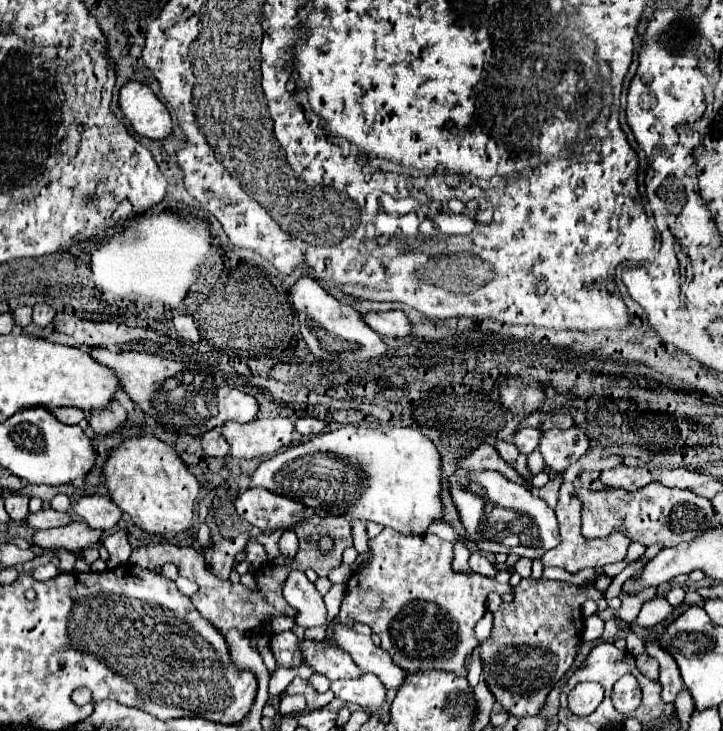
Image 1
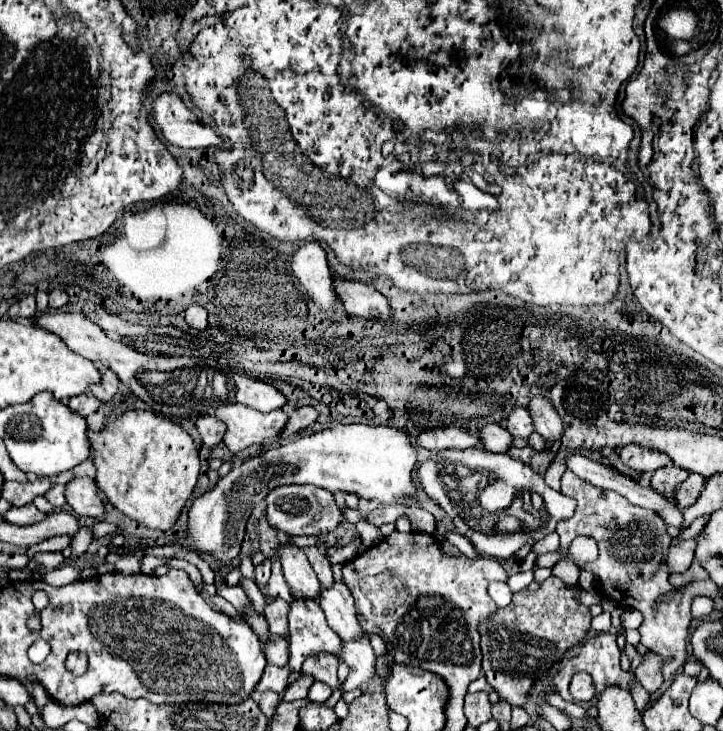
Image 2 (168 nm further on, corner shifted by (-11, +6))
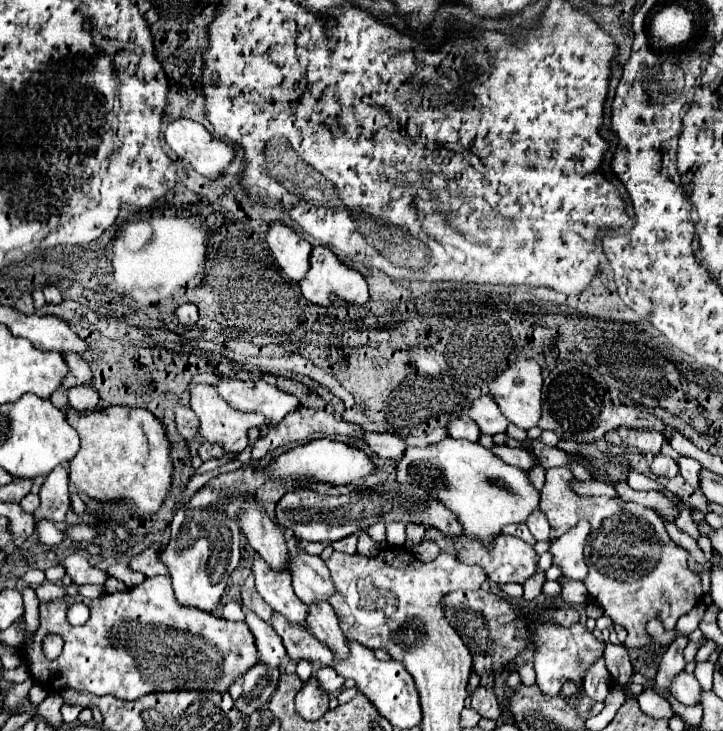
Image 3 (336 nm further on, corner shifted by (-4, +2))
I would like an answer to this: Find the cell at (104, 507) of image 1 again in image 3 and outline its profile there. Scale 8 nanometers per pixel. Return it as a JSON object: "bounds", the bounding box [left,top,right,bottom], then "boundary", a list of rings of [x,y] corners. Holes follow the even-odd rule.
{"bounds":[34,466,72,522],"boundary":[[[56,466],[40,490],[40,508],[36,510],[34,520],[38,522],[40,518],[48,518],[54,522],[64,522],[70,508],[72,502],[68,494],[68,470],[64,466]]]}

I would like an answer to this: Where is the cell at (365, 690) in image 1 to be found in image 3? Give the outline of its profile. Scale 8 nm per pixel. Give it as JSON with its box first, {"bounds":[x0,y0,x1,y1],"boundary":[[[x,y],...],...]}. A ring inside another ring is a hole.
{"bounds":[308,602,348,660],"boundary":[[[328,602],[310,606],[308,628],[320,642],[332,648],[336,660],[348,660],[348,638],[340,632],[340,622],[336,620],[336,612],[332,612]]]}

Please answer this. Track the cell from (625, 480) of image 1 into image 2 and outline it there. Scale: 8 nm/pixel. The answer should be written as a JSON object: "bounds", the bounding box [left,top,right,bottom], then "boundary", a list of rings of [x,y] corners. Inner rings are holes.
{"bounds":[620,444,671,473],"boundary":[[[637,444],[623,446],[620,452],[620,458],[629,466],[629,468],[640,473],[654,472],[659,466],[667,466],[671,459],[666,453],[657,450],[647,450]]]}

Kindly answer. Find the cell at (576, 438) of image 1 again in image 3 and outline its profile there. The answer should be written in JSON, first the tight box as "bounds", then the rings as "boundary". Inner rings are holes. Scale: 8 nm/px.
{"bounds":[490,360,542,430],"boundary":[[[534,360],[516,362],[490,384],[490,392],[512,424],[524,430],[538,426],[542,412],[542,376]]]}

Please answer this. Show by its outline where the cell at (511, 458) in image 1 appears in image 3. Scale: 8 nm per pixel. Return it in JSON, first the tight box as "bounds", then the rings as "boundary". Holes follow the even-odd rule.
{"bounds":[448,418,480,442],"boundary":[[[456,418],[448,424],[448,432],[450,432],[452,438],[462,438],[462,440],[468,440],[468,442],[480,440],[480,428],[476,428],[476,424],[472,424],[472,420]]]}

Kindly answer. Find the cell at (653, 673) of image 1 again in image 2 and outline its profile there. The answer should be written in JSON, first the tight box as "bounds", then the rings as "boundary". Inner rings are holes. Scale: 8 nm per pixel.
{"bounds":[633,654,663,692],"boundary":[[[649,654],[635,670],[633,670],[635,678],[643,684],[643,688],[647,692],[655,692],[657,688],[661,688],[663,678],[661,678],[661,660],[655,654]]]}

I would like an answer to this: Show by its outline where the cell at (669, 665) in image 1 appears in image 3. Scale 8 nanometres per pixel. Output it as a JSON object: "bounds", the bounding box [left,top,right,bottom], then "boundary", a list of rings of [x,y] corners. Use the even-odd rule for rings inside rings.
{"bounds":[540,468,704,652],"boundary":[[[568,468],[546,470],[540,510],[550,522],[550,539],[560,538],[582,518],[590,522],[592,530],[586,544],[590,574],[584,584],[590,596],[602,606],[604,614],[608,614],[614,624],[622,624],[628,630],[624,646],[652,652],[652,636],[646,632],[648,620],[658,618],[666,630],[674,630],[678,618],[698,606],[704,596],[698,576],[688,568],[688,552],[670,540],[654,510],[620,498],[582,498],[574,492],[574,482],[576,476]]]}

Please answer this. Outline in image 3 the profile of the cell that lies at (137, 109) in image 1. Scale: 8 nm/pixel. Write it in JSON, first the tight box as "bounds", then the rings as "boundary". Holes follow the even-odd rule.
{"bounds":[164,118,234,178],"boundary":[[[188,118],[168,122],[164,138],[180,158],[188,160],[196,172],[208,178],[218,178],[234,158],[234,150],[228,142],[222,142],[202,124]]]}

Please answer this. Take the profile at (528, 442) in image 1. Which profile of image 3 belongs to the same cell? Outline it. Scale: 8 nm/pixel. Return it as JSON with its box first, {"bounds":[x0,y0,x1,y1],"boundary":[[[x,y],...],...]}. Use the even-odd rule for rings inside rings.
{"bounds":[462,396,508,436],"boundary":[[[482,396],[480,400],[468,404],[462,414],[472,418],[480,426],[482,434],[494,436],[508,430],[508,420],[504,420],[504,414],[500,412],[500,408],[496,408],[492,396]]]}

